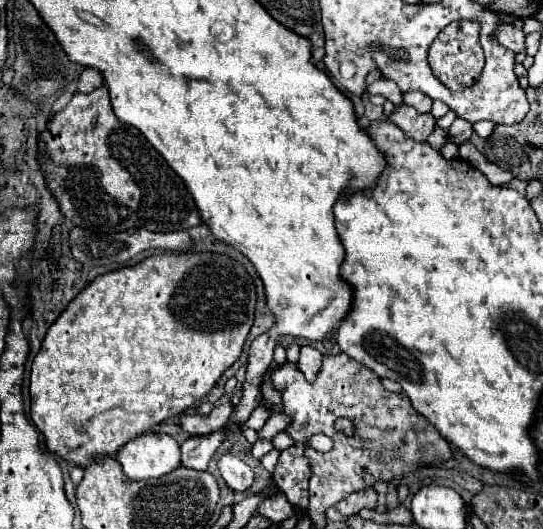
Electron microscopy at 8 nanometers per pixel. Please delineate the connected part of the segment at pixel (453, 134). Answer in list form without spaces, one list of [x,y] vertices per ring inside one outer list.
[[[455,119],[453,125],[449,127],[447,131],[447,139],[455,145],[461,145],[465,141],[471,139],[471,133],[473,133],[473,125],[469,121],[463,121],[463,119]]]

